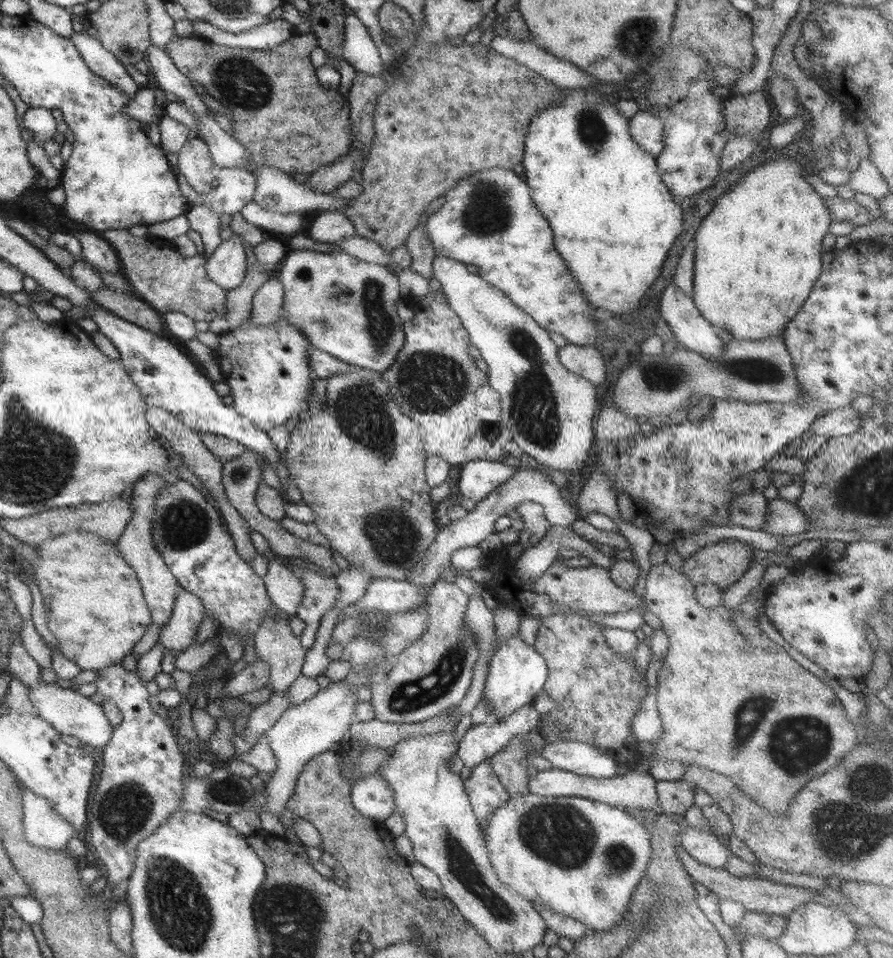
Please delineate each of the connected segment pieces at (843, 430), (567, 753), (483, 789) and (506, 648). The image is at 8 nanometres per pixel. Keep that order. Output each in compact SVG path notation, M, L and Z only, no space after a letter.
M851 406L831 410L813 422L811 432L819 434L821 439L854 434L859 429L862 420L858 413Z
M556 739L543 748L543 757L553 768L595 779L617 776L618 763L599 748L577 740Z
M490 759L474 767L463 783L474 814L481 826L482 833L484 833L496 809L509 802L511 796L492 769Z
M517 634L497 647L495 655L489 662L488 676L481 700L488 708L489 722L499 722L515 710L531 707L538 692L543 690L548 678L548 667L544 657L535 651L532 645L527 645Z

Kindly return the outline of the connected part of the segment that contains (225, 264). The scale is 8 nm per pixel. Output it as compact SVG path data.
M235 234L222 242L206 261L208 279L225 291L240 287L247 276L243 241Z

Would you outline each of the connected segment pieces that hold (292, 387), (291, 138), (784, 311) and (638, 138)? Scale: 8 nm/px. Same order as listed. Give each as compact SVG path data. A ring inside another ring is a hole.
M284 314L277 324L268 327L255 326L248 318L242 326L220 334L218 346L213 350L225 378L223 381L230 386L229 395L234 399L232 407L266 432L288 418L307 412L306 397L314 379L329 379L352 368L314 348L293 324L287 324Z
M314 32L296 34L274 49L248 49L242 52L225 45L175 35L165 50L180 73L200 83L212 98L222 102L234 114L232 138L249 152L249 158L243 162L242 168L254 170L259 166L272 167L292 176L310 175L323 166L337 163L353 144L349 101L337 89L324 88L311 64L310 54L318 46Z
M780 157L777 160L768 162L768 164L764 163L757 169L753 168L736 185L732 185L728 192L717 198L715 207L701 222L699 229L695 233L694 305L696 305L703 317L713 324L714 328L718 331L726 330L736 340L764 340L765 338L783 336L787 324L798 314L819 279L822 268L821 256L824 251L822 241L826 233L829 232L830 223L834 219L823 203L823 199L814 191L812 185L798 175L800 163L799 158Z
M638 111L629 119L630 136L642 150L658 157L665 148L662 142L663 122L650 111Z

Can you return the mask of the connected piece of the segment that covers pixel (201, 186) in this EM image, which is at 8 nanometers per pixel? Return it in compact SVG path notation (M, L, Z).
M199 137L192 138L178 154L179 174L188 186L200 195L210 192L218 171L205 142Z

